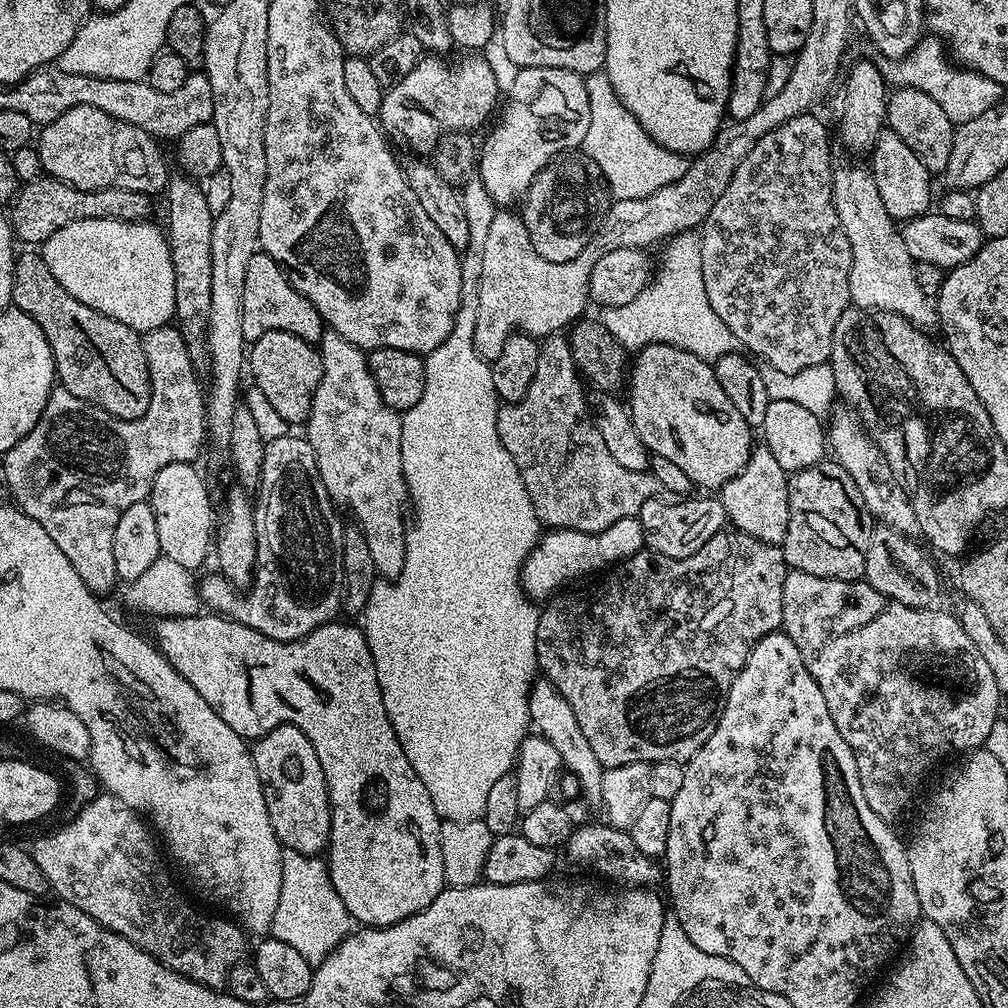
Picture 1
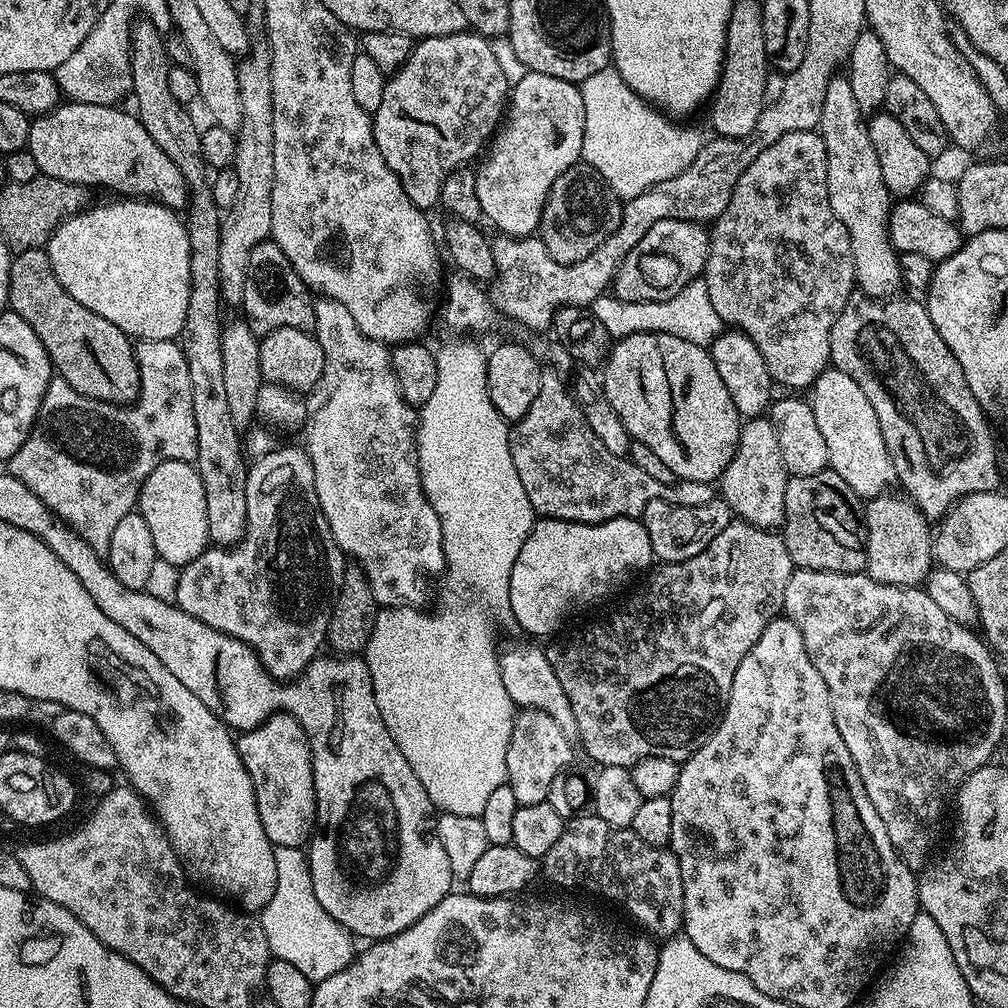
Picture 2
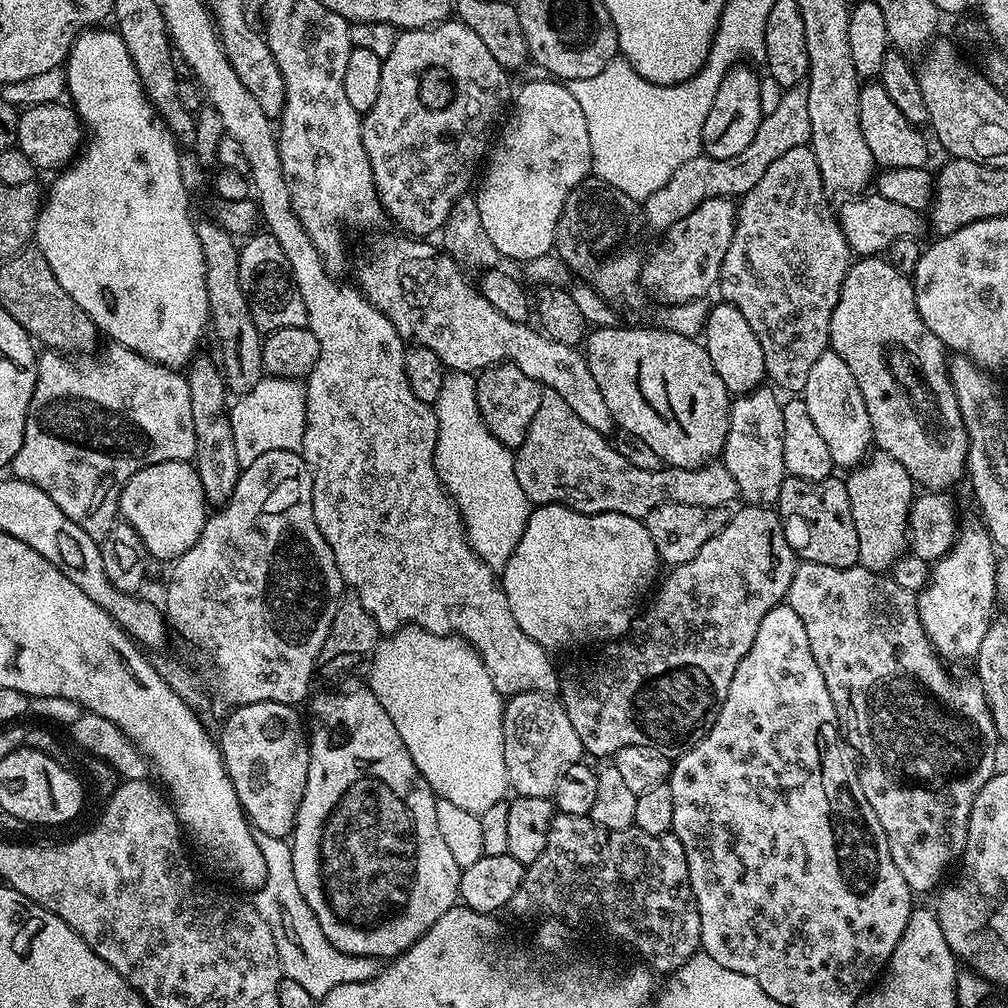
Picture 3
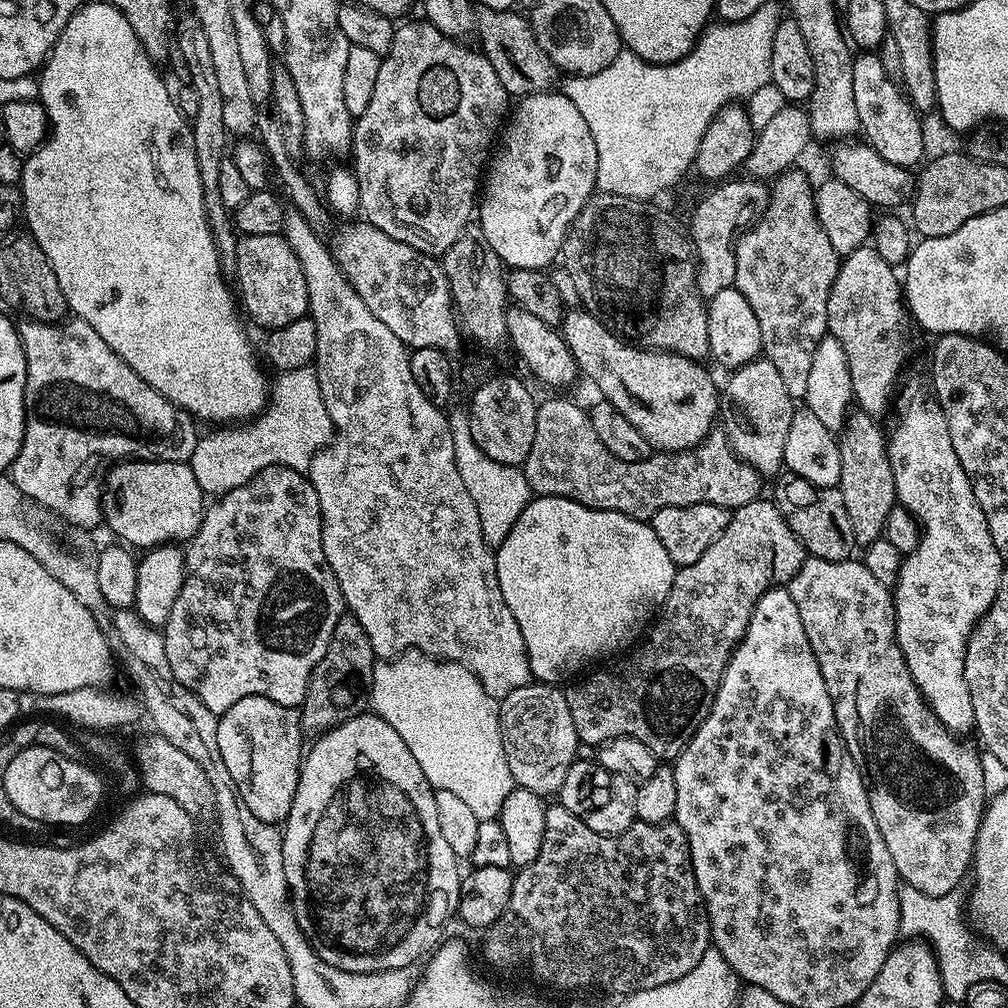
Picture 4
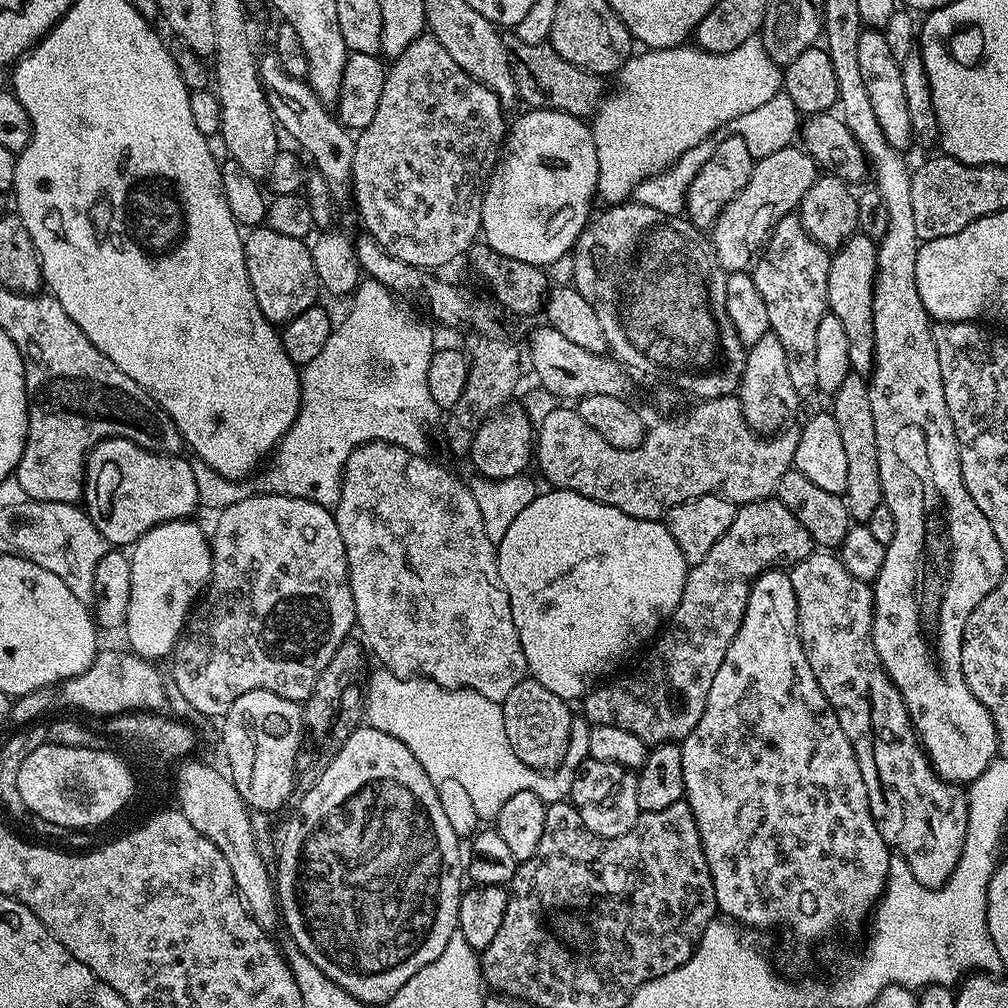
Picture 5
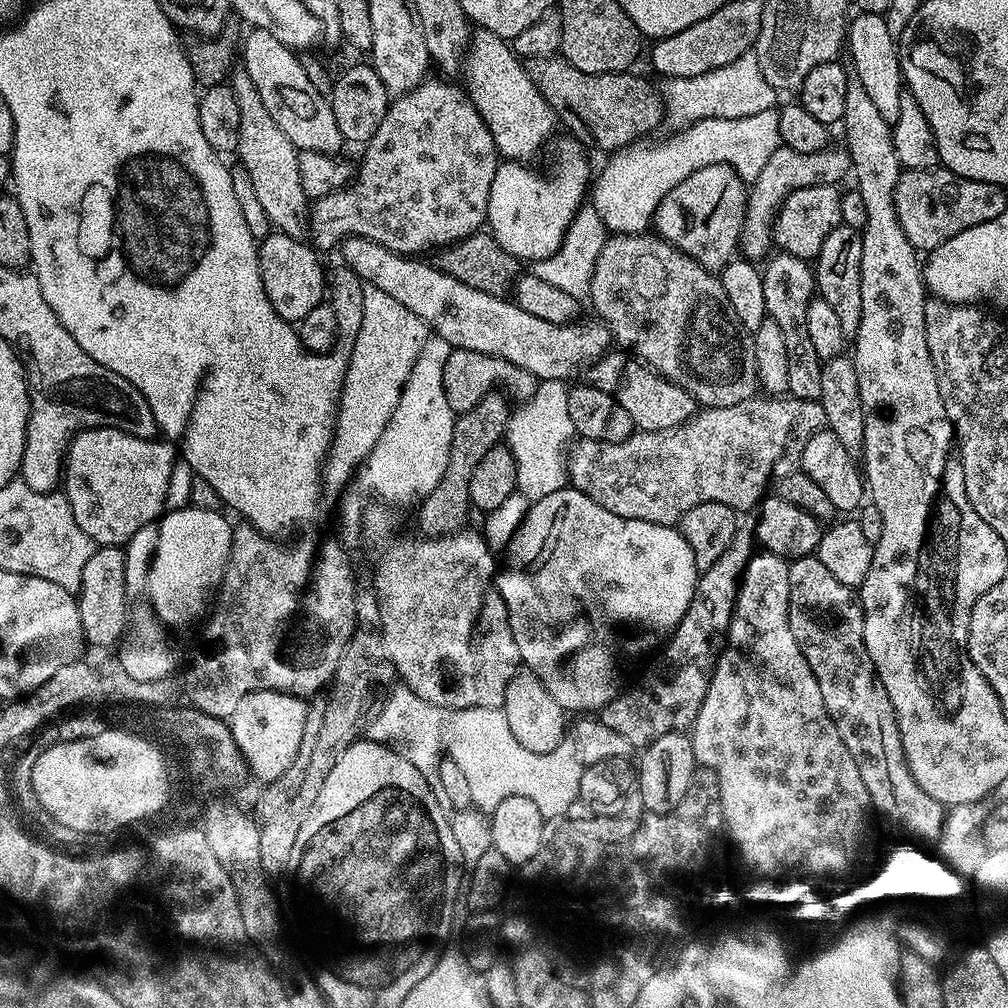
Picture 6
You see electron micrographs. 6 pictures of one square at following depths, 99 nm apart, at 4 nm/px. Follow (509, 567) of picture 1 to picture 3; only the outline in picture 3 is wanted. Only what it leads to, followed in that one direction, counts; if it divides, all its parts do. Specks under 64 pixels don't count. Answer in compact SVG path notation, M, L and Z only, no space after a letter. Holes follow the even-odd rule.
M452 372L450 378L442 382L442 394L438 394L435 405L438 422L438 442L434 462L436 473L444 484L449 496L456 502L456 508L464 519L468 545L493 570L502 570L514 554L514 546L518 546L518 538L522 538L522 530L526 530L530 502L526 498L526 490L518 486L518 474L514 474L516 457L513 449L507 448L484 424L482 414L478 410L476 397L476 376L466 372ZM401 626L396 632L385 635L381 639L366 672L367 675L372 675L366 682L371 687L374 698L378 698L378 702L382 702L382 710L386 710L386 714L390 714L390 722L396 724L398 738L402 738L406 750L410 750L410 754L414 758L414 766L418 766L422 778L426 778L426 782L432 787L439 799L454 802L454 806L459 806L461 810L470 810L479 814L490 810L490 806L494 806L494 802L509 795L510 789L506 778L506 762L504 761L504 735L502 734L505 701L502 699L500 691L494 686L482 658L465 640L461 640L458 636L430 634L415 626Z

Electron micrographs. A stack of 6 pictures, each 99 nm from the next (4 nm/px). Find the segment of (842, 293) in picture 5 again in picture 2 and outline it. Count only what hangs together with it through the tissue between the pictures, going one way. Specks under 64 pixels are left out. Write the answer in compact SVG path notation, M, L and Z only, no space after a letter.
M853 294L846 302L842 314L838 314L838 318L830 330L830 354L832 355L830 364L831 367L850 374L850 378L854 378L854 382L858 382L858 386L862 386L862 394L866 394L866 398L870 398L870 406L874 406L874 414L878 414L878 426L882 426L882 438L886 438L886 450L894 462L896 480L905 488L901 489L906 493L908 499L920 509L923 516L939 518L966 494L994 492L1001 487L1000 468L996 465L996 444L992 441L991 430L988 429L989 417L985 416L983 410L978 406L974 394L970 392L966 374L962 374L962 366L958 366L958 358L954 358L950 346L946 346L946 342L942 342L942 334L938 334L938 330L934 330L934 322L930 322L927 307L921 301L919 304L916 301L919 299L916 298L908 298L912 300L896 299L900 298L877 298Z

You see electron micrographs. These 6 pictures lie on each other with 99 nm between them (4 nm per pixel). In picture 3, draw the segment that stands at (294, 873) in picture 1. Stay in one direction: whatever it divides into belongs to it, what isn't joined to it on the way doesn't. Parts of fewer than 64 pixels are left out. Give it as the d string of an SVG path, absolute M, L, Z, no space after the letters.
M259 834L256 841L266 864L266 882L261 888L255 889L254 903L266 926L270 926L270 934L274 934L281 973L287 979L298 982L298 986L306 989L306 994L317 998L323 998L334 986L362 982L378 975L382 964L377 957L346 954L334 947L326 934L322 934L318 918L314 918L314 910L306 906L302 890L298 890L298 882L294 882L291 843L287 839L270 838L270 834Z

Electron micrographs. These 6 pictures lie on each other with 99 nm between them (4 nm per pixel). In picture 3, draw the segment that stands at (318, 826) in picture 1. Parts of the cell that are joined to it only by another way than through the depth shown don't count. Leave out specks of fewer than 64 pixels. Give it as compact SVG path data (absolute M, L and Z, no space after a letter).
M254 702L253 704L241 704L228 716L228 721L224 724L224 729L221 730L220 736L218 732L218 743L220 746L220 753L224 759L224 765L228 771L230 782L234 782L234 790L240 799L240 805L244 808L244 815L247 816L249 824L259 834L270 834L270 838L278 838L283 840L291 837L292 827L296 825L296 815L298 814L298 806L302 802L302 794L307 790L306 778L310 770L310 758L312 757L310 751L310 736L306 731L306 724L300 721L300 716L295 707L290 704L283 704L282 702Z

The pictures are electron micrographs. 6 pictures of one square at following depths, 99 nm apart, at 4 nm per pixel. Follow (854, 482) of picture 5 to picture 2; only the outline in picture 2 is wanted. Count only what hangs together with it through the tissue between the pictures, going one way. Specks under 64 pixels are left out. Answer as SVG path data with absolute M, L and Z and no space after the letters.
M888 495L873 496L862 508L862 527L866 533L864 549L868 559L866 575L890 586L914 588L925 583L928 572L934 567L930 520L907 495Z

